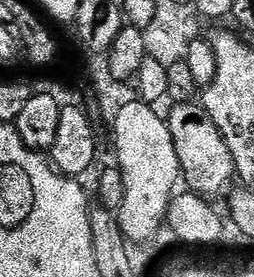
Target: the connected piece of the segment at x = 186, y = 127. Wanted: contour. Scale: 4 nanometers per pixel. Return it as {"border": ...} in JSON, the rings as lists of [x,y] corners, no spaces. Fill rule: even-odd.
{"border":[[[187,101],[181,105],[173,104],[171,108],[166,113],[166,120],[174,139],[174,151],[178,151],[180,172],[183,180],[188,180],[187,188],[207,199],[215,199],[219,193],[227,194],[233,188],[236,168],[230,147],[226,147],[226,139],[222,139],[222,131],[214,127],[214,119],[210,119],[203,104]]]}

